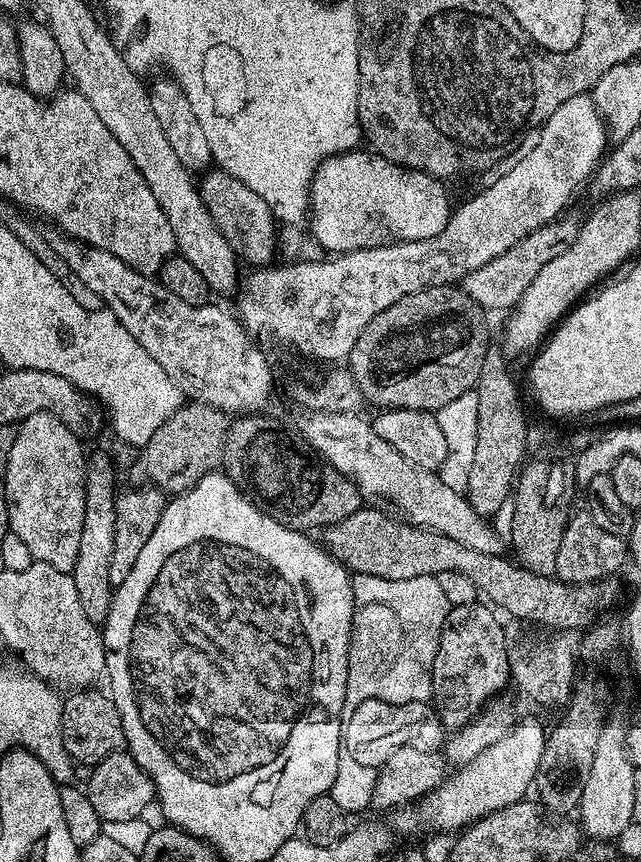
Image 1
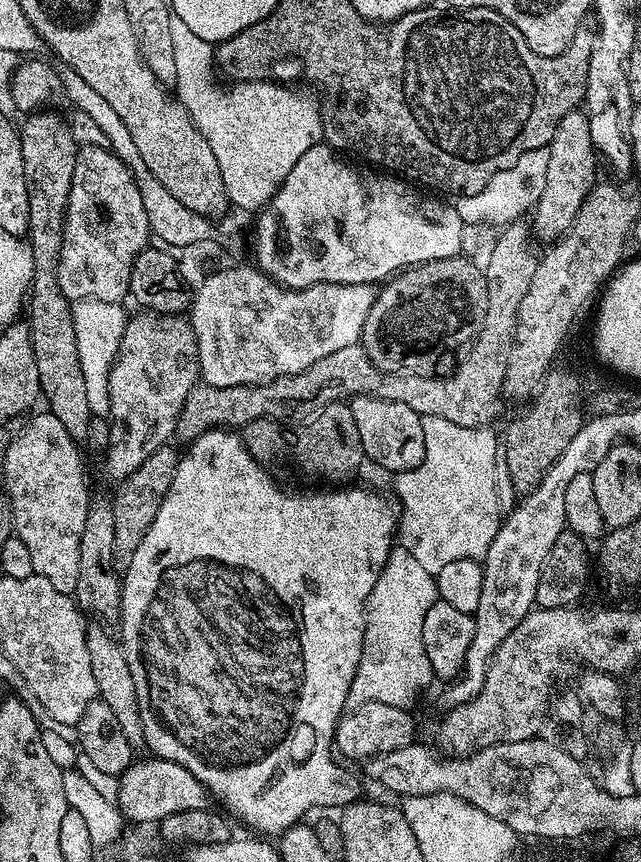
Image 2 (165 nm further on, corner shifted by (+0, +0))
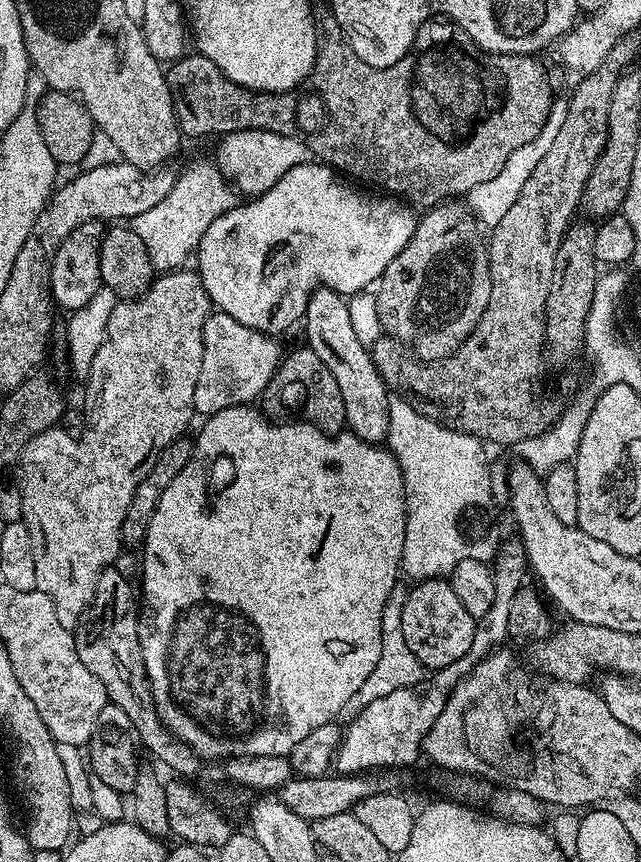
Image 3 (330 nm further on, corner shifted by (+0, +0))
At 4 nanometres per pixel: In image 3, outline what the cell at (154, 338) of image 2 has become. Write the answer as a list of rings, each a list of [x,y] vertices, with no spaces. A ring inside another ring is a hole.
[[[168,270],[157,275],[153,279],[152,285],[140,296],[117,299],[114,310],[110,314],[110,322],[106,326],[106,338],[102,346],[98,346],[98,354],[94,354],[94,366],[90,377],[92,384],[92,421],[84,428],[84,433],[75,440],[68,432],[63,432],[63,427],[47,428],[42,434],[38,434],[24,447],[18,461],[20,468],[20,480],[18,487],[22,506],[20,514],[25,526],[29,528],[34,552],[36,587],[49,596],[57,610],[58,619],[62,626],[68,629],[75,629],[76,623],[84,615],[88,605],[94,598],[94,586],[98,586],[98,574],[106,567],[115,565],[116,555],[122,549],[122,522],[126,518],[126,506],[130,506],[130,498],[134,498],[134,490],[142,478],[154,466],[158,454],[167,444],[174,440],[181,439],[185,435],[184,427],[191,422],[194,417],[194,386],[198,386],[198,370],[202,370],[202,330],[206,326],[206,318],[212,315],[214,305],[208,296],[208,291],[202,286],[202,278],[195,270]]]

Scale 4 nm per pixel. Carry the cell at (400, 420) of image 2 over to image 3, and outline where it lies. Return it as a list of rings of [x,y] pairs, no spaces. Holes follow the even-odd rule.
[[[317,287],[308,299],[308,309],[304,311],[302,324],[303,327],[308,327],[307,347],[312,348],[314,354],[326,362],[326,366],[330,366],[330,374],[334,374],[338,390],[342,390],[347,427],[363,440],[380,444],[388,435],[390,389],[378,366],[374,366],[369,345],[358,342],[358,334],[354,334],[348,300],[340,297],[334,289],[324,287]]]

